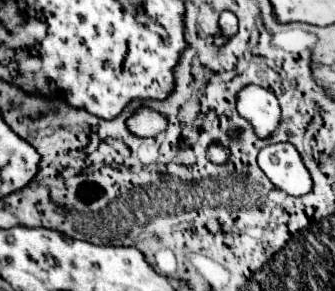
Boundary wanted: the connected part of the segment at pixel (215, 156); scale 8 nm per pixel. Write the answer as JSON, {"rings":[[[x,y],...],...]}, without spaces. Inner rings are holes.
{"rings":[[[212,143],[210,145],[210,159],[212,159],[212,163],[224,163],[228,159],[228,149],[222,147],[220,143]]]}

